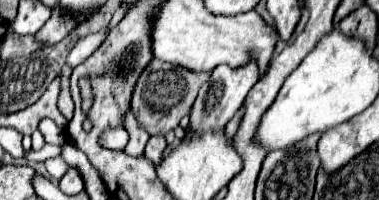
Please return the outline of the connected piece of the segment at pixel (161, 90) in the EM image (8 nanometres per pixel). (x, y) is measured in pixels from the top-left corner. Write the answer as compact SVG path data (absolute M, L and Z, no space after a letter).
M151 60L151 64L143 70L137 80L137 88L133 92L131 108L135 118L151 136L165 136L175 126L179 126L181 118L189 114L191 104L199 92L199 88L209 80L209 72L189 72L175 64L165 64L161 60Z

